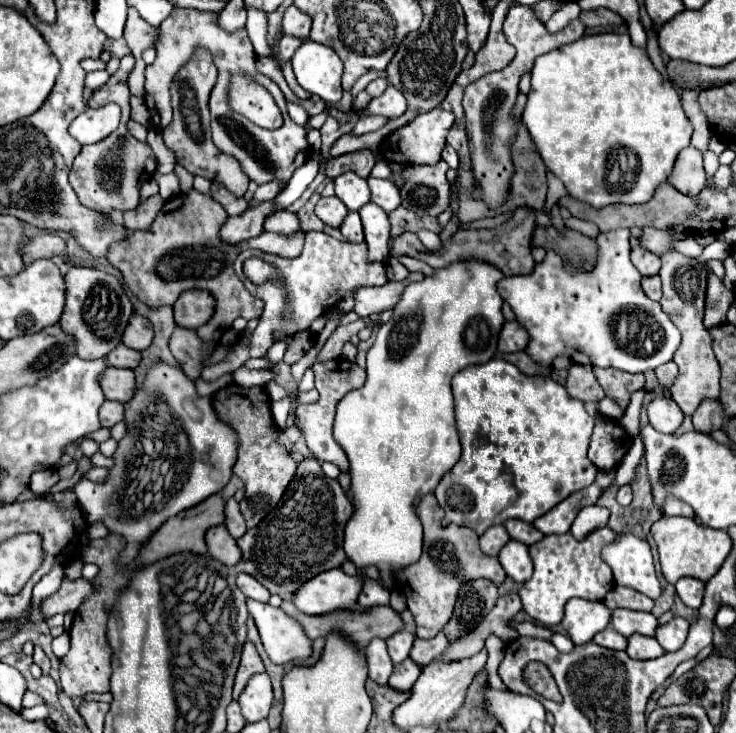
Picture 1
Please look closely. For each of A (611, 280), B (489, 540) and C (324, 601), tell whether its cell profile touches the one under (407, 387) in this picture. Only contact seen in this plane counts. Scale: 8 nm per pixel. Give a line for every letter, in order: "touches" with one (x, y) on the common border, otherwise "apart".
A: touches (497, 290)
B: apart
C: touches (359, 593)

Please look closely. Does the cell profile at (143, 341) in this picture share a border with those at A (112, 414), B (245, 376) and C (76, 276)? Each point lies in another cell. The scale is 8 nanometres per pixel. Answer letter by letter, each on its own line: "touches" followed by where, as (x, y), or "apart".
A: apart
B: apart
C: touches (126, 325)

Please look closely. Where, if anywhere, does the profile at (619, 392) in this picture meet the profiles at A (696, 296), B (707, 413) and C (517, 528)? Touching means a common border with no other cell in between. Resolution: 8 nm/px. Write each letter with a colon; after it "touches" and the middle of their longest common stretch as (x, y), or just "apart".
A: apart
B: apart
C: apart

